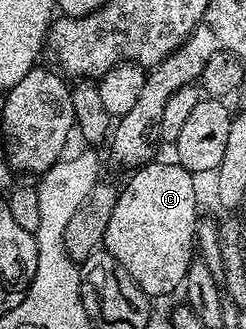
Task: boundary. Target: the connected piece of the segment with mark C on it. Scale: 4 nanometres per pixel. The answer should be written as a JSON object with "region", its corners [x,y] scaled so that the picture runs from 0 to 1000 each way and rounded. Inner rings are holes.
{"region":[[[654,483],[569,505],[533,529],[520,565],[488,574],[447,690],[431,690],[419,754],[439,760],[561,860],[606,906],[667,903],[744,869],[789,790],[780,742],[797,733],[789,535],[724,495],[679,502]]]}

